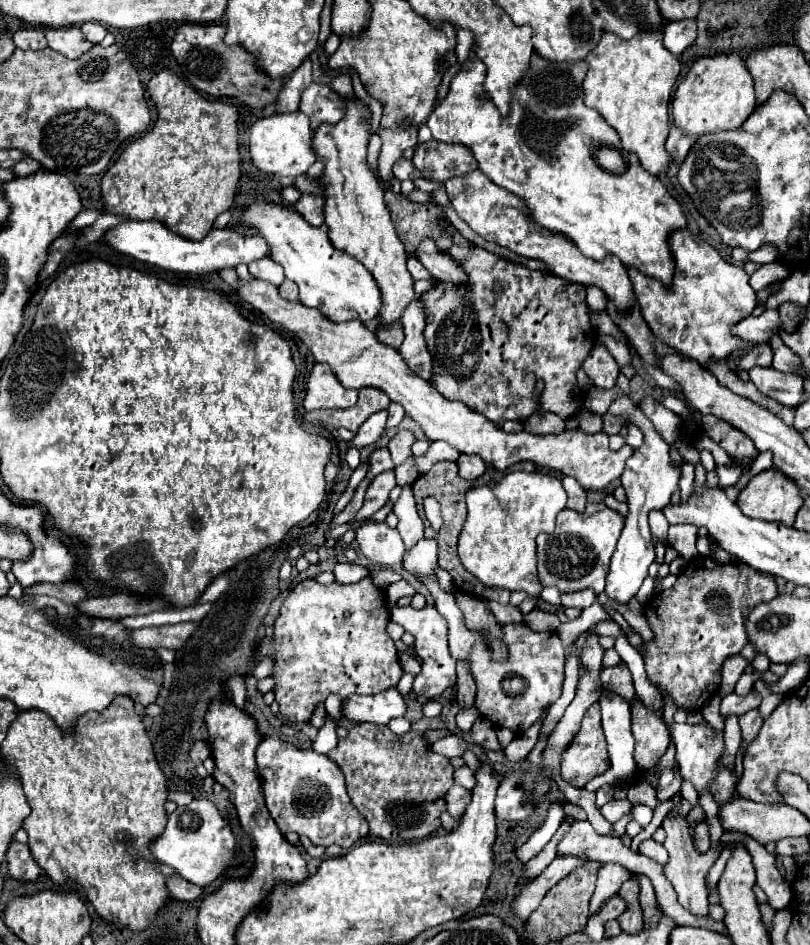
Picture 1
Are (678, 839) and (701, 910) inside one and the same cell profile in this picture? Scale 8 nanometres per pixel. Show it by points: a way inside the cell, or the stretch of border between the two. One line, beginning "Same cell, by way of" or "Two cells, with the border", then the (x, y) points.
Same cell, by way of (686, 875)

